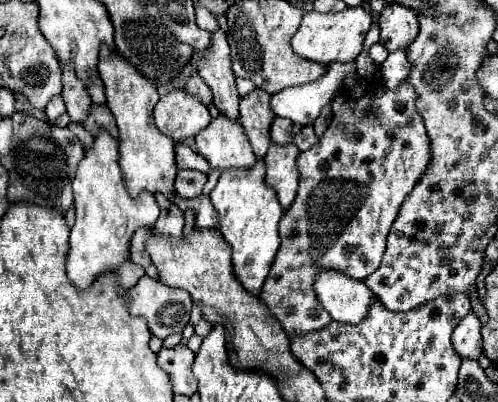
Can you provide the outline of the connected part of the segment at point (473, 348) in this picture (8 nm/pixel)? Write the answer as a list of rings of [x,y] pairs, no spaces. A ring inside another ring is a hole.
[[[468,313],[452,333],[454,351],[462,359],[478,359],[482,355],[482,333],[480,333],[480,319],[476,313]]]

